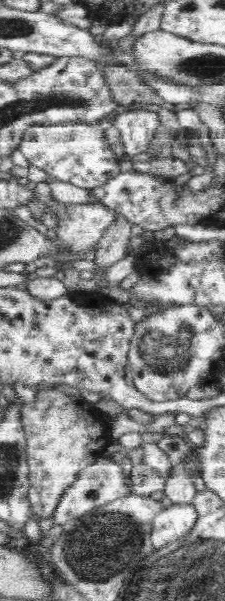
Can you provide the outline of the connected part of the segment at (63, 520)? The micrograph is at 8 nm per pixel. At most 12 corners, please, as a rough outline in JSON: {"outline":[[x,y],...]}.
{"outline":[[103,455],[79,474],[55,524],[132,496],[132,480]]}

